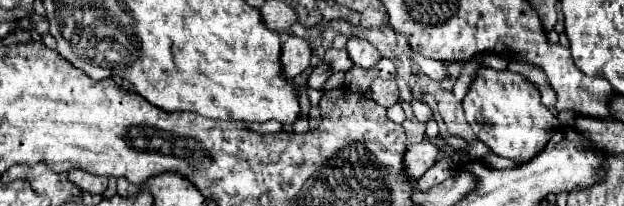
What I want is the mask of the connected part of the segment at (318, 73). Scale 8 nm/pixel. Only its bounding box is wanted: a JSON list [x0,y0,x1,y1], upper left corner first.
[307,61,331,89]

